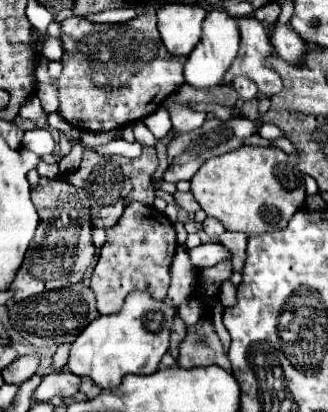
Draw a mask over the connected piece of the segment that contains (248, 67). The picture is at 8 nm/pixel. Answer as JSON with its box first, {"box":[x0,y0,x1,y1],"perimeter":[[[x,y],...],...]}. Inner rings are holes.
{"box":[221,17,283,93],"perimeter":[[[241,17],[239,29],[241,47],[221,85],[233,85],[233,79],[237,75],[245,75],[257,83],[259,93],[279,93],[283,89],[281,77],[267,67],[267,59],[269,55],[273,55],[273,45],[269,43],[265,25],[255,17]]]}

